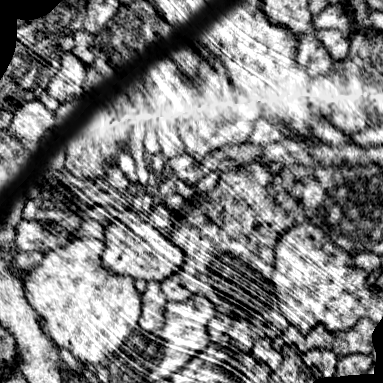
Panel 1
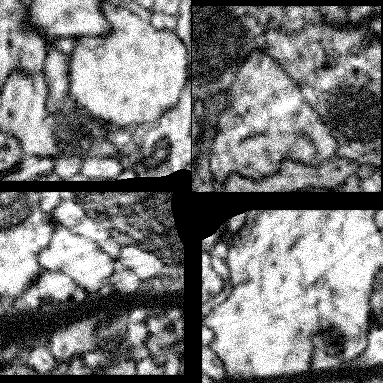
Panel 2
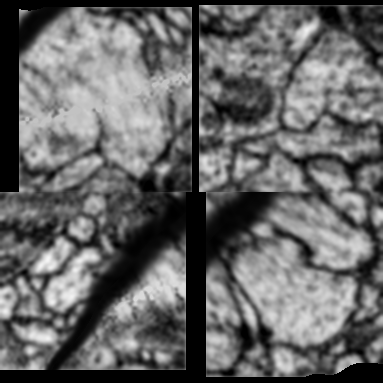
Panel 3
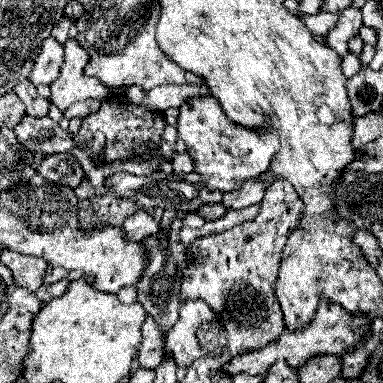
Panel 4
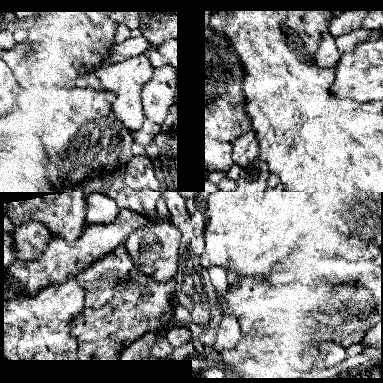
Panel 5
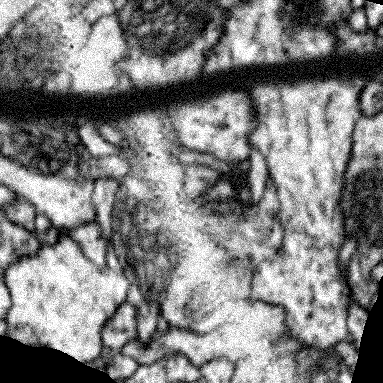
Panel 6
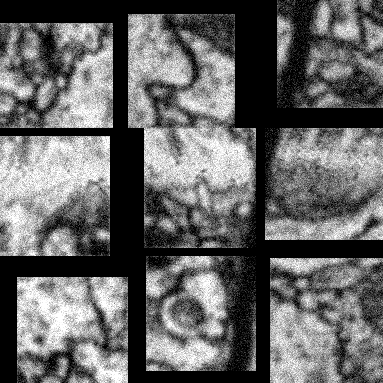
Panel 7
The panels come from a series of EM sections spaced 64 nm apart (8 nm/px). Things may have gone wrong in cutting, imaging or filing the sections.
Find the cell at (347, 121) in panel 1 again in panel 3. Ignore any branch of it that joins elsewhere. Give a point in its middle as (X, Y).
(183, 107)

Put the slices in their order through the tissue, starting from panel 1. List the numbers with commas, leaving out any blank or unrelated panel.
1, 2, 3, 4, 5, 6, 7

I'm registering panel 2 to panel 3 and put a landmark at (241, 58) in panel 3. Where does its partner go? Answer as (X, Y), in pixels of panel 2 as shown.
(339, 62)

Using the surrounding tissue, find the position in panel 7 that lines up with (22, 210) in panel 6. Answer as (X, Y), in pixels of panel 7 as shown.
(327, 276)

